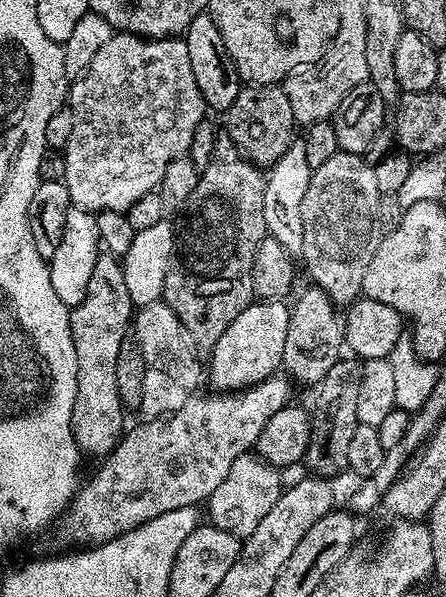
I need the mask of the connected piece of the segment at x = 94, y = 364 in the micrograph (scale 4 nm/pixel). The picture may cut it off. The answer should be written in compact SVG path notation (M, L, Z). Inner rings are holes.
M102 253L94 261L90 285L82 305L71 308L68 320L76 354L76 400L72 414L72 432L85 456L103 457L115 449L125 430L126 409L118 397L118 349L129 334L134 306L127 295L123 265L117 256Z

